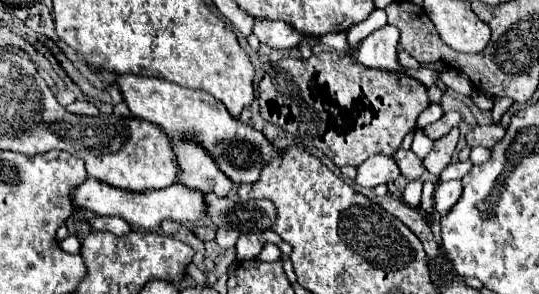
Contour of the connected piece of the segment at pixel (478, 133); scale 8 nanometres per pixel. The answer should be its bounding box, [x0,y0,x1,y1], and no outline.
[466,124,506,148]

